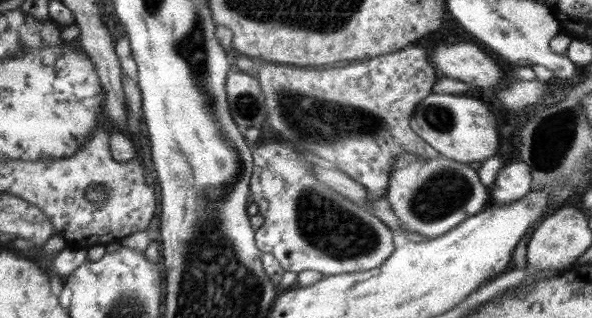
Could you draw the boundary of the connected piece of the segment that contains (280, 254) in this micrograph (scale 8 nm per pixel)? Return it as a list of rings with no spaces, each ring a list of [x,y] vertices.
[[[285,141],[252,146],[251,203],[257,204],[263,225],[255,233],[257,249],[273,254],[291,272],[356,273],[376,269],[394,252],[393,233],[367,208],[359,207],[321,184],[313,172],[315,158]]]

